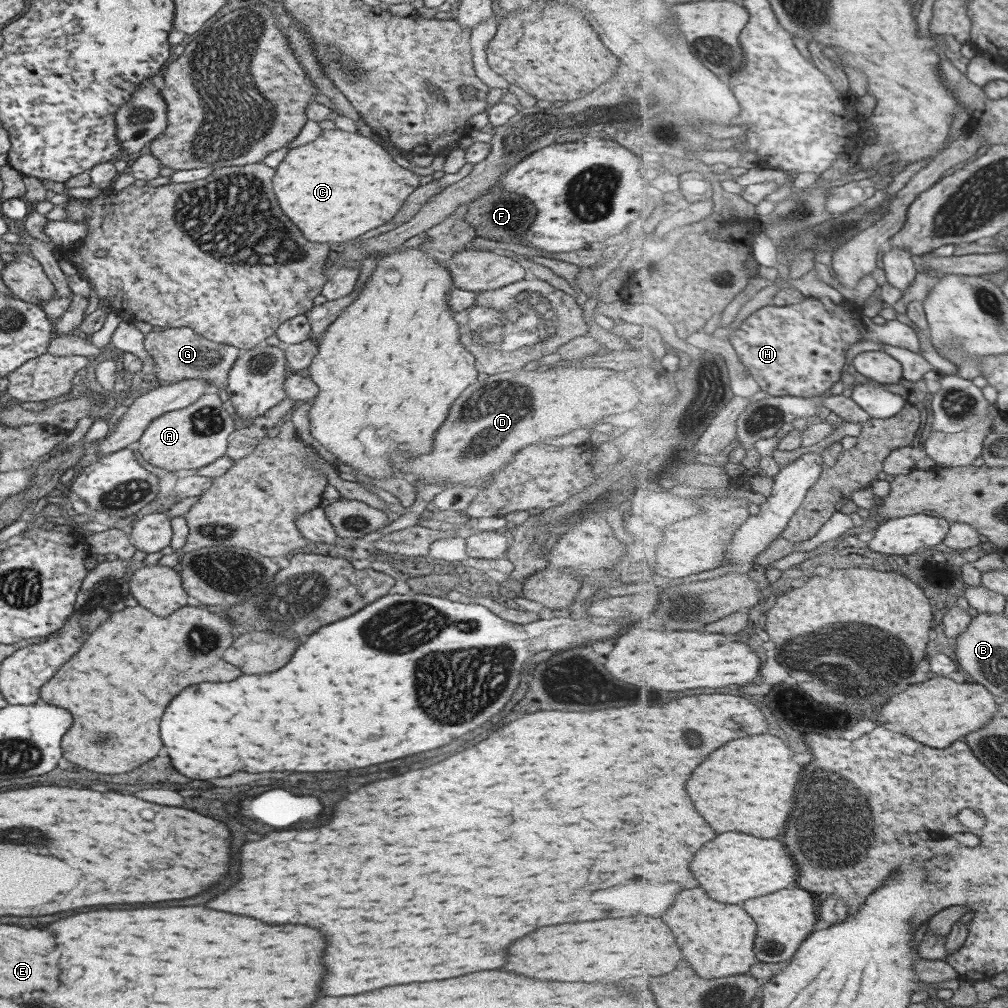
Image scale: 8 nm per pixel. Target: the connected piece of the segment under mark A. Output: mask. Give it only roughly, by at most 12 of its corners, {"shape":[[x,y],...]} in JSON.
{"shape":[[216,391],[156,417],[136,440],[157,469],[227,454],[234,430]]}

